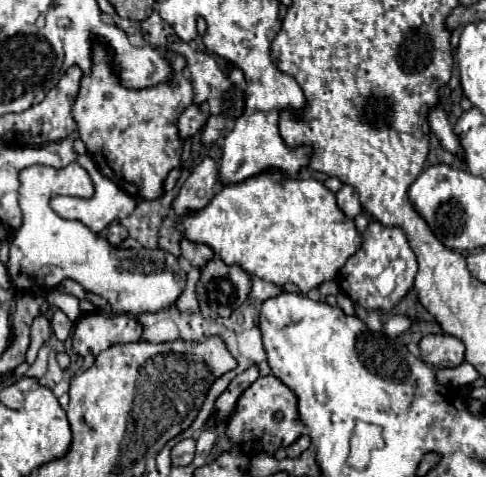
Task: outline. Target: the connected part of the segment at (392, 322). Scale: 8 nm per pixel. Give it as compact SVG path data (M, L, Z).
M393 315L393 317L387 319L387 323L385 323L383 327L385 327L385 333L387 333L389 337L397 337L399 333L409 331L409 327L411 327L411 317L407 317L407 315Z

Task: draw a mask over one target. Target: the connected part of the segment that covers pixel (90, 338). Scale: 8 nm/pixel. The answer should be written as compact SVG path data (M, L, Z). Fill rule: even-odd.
M95 311L95 313L81 313L81 317L75 321L71 339L73 339L73 351L79 357L87 355L95 357L115 343L141 341L141 335L143 325L131 313L101 315L99 311Z

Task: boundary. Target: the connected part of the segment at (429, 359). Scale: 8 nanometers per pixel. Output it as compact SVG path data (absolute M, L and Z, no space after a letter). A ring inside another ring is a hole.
M427 335L419 343L421 359L437 369L457 367L465 359L465 345L451 335Z

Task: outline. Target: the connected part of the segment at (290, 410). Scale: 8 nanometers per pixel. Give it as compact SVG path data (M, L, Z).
M275 375L259 377L255 383L251 383L237 399L235 411L227 417L227 437L231 443L239 445L243 453L255 449L273 455L279 447L287 447L297 441L301 433L303 423L297 413L297 397Z

